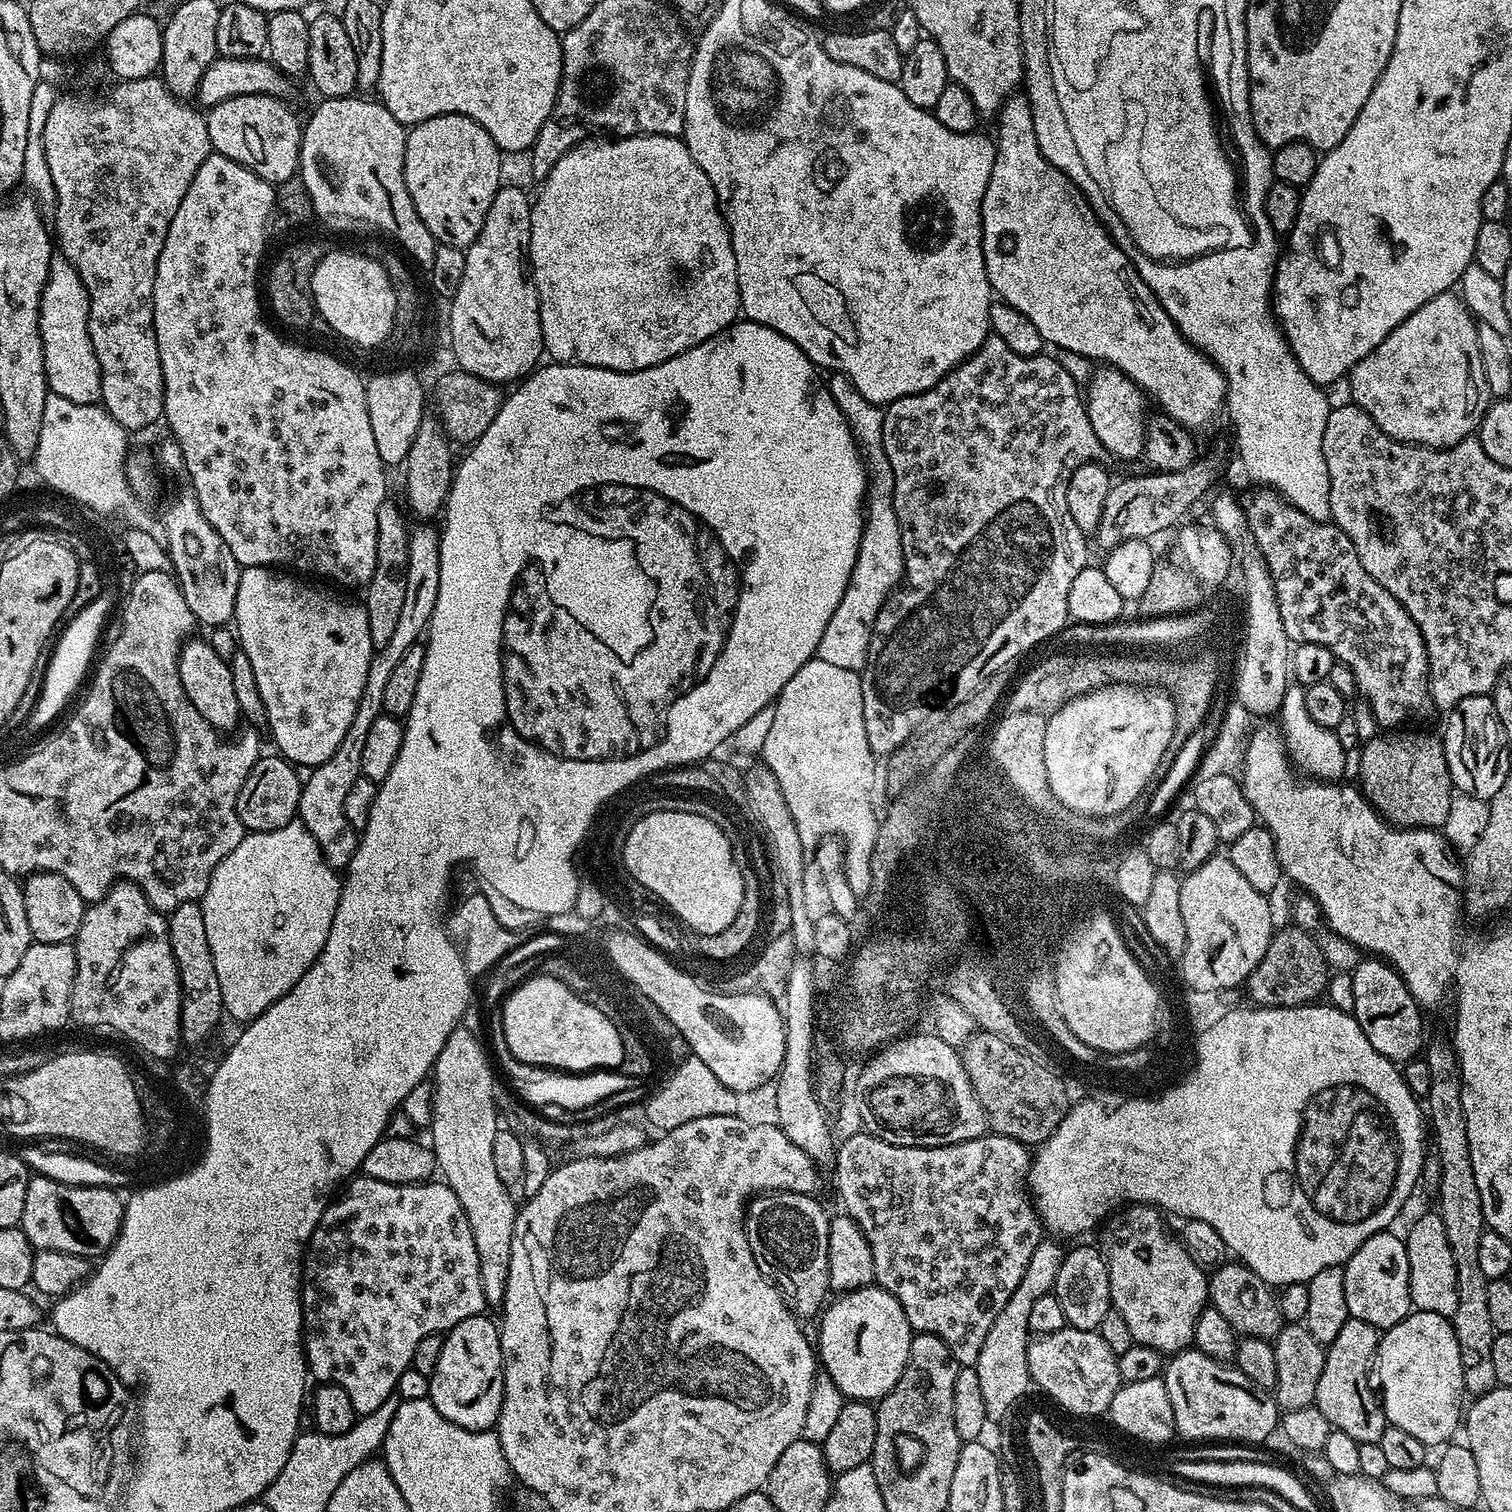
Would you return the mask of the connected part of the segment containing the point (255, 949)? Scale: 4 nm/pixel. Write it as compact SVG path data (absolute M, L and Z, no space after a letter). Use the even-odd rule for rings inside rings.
M299 822L269 832L248 832L242 838L242 842L238 842L238 846L234 846L234 850L230 850L230 854L222 858L222 862L210 878L210 886L204 895L202 907L206 918L206 939L210 941L210 954L214 954L214 971L218 973L218 986L222 986L222 1002L229 1017L233 1016L236 1020L244 1020L243 1022L257 1020L268 1007L278 1002L278 998L282 998L292 989L302 978L302 974L306 974L306 970L310 970L318 954L322 954L322 946L326 946L330 922L334 922L334 910L338 910L341 887L342 880L337 869L326 862L318 842L314 842L314 834L310 834L310 830L306 830L306 826Z

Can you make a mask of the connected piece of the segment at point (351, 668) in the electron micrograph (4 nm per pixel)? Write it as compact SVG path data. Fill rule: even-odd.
M271 567L244 568L238 582L238 598L236 599L236 614L234 617L234 631L238 637L238 648L245 652L254 670L258 691L265 703L265 712L268 715L267 731L272 731L272 740L277 744L279 755L293 765L308 764L315 766L326 762L338 750L338 742L346 738L346 730L350 730L350 722L354 722L354 710L358 710L358 698L362 698L362 686L366 686L366 670L370 670L370 658L374 651L370 642L370 622L366 618L363 603L347 604L336 596L327 596L308 584L303 584L295 575L283 576L283 571L273 570Z

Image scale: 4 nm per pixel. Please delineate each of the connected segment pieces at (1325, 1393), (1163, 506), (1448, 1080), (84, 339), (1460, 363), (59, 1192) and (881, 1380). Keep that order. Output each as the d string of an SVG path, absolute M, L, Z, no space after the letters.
M1348 1319L1342 1330L1338 1330L1338 1338L1334 1338L1334 1342L1327 1345L1324 1354L1325 1365L1322 1366L1322 1374L1318 1379L1316 1408L1322 1410L1322 1414L1326 1414L1326 1422L1330 1422L1335 1431L1350 1434L1350 1438L1354 1438L1360 1444L1379 1444L1382 1430L1386 1427L1381 1401L1374 1391L1373 1381L1372 1384L1368 1381L1368 1368L1370 1372L1376 1358L1376 1350L1380 1347L1380 1337L1381 1333L1374 1326L1370 1326L1370 1322Z
M1224 440L1218 441L1216 449L1209 456L1201 455L1193 464L1186 466L1186 470L1178 470L1177 472L1152 470L1147 473L1149 476L1128 476L1125 480L1117 479L1113 483L1110 494L1106 494L1106 507L1102 509L1102 522L1098 522L1098 530L1094 533L1095 547L1097 544L1098 547L1104 548L1103 550L1111 550L1127 540L1148 540L1153 538L1152 536L1158 535L1159 532L1166 531L1167 528L1173 527L1172 529L1175 529L1185 519L1183 516L1204 495L1207 497L1213 491L1212 483L1223 474L1224 467L1228 464L1228 448L1230 452L1229 441L1228 444Z
M1436 1040L1427 1045L1426 1059L1430 1066L1430 1086L1426 1090L1426 1120L1432 1123L1432 1140L1436 1143L1436 1156L1440 1159L1440 1208L1442 1226L1446 1226L1446 1242L1450 1242L1450 1254L1454 1254L1454 1270L1458 1278L1458 1310L1450 1317L1452 1329L1458 1338L1458 1354L1462 1354L1462 1382L1464 1391L1475 1398L1497 1387L1494 1378L1492 1339L1497 1331L1490 1322L1486 1286L1488 1279L1482 1274L1478 1263L1478 1241L1486 1230L1482 1214L1482 1194L1478 1194L1478 1182L1474 1182L1474 1162L1470 1162L1470 1138L1466 1138L1466 1114L1462 1110L1462 1086L1460 1085L1460 1065L1456 1062L1456 1050L1451 1043Z
M53 259L48 271L48 281L40 303L40 333L51 395L70 398L70 402L79 404L97 403L100 400L102 378L98 354L94 354L94 346L90 342L88 291L69 260Z
M1455 291L1443 292L1430 298L1430 302L1426 302L1426 306L1414 310L1414 314L1410 314L1410 318L1406 318L1406 322L1402 322L1394 330L1390 330L1390 334L1386 334L1386 338L1374 351L1366 354L1366 358L1362 358L1362 362L1358 362L1352 367L1352 371L1346 377L1346 385L1348 384L1349 390L1352 391L1351 403L1366 410L1366 414L1370 414L1370 418L1374 418L1374 422L1383 432L1390 438L1402 441L1403 444L1418 444L1422 448L1449 448L1458 442L1469 439L1479 429L1480 420L1484 417L1484 410L1490 403L1486 378L1482 374L1482 354L1478 350L1476 326L1477 321Z
M33 1175L26 1186L26 1206L22 1206L19 1227L23 1228L26 1238L33 1249L58 1250L66 1254L78 1254L85 1258L103 1257L104 1253L116 1243L116 1235L124 1221L125 1201L121 1193L111 1188L90 1188L66 1185L52 1181L48 1177Z
M879 1286L855 1288L831 1304L832 1301L819 1317L819 1363L848 1400L878 1402L902 1378L908 1361L914 1333L906 1314L898 1298Z

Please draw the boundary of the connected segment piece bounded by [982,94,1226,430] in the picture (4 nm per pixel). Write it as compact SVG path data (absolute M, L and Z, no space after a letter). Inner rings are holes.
M1023 94L1009 96L999 112L996 113L994 123L996 123L994 170L990 170L990 182L986 182L986 194L982 198L982 226L984 227L982 230L982 250L986 262L986 274L988 281L992 283L993 293L1003 303L1014 306L1014 310L1026 314L1026 318L1030 318L1030 322L1034 322L1038 334L1042 334L1045 345L1052 347L1053 344L1054 347L1065 348L1066 351L1073 352L1076 356L1085 356L1088 360L1100 360L1096 362L1118 369L1122 374L1129 376L1155 403L1156 400L1160 403L1159 411L1163 415L1169 416L1172 420L1177 420L1182 427L1189 430L1206 427L1219 412L1221 415L1226 404L1224 376L1220 373L1220 369L1210 357L1205 356L1200 349L1195 348L1180 333L1178 326L1170 318L1170 314L1166 314L1166 310L1152 295L1150 286L1146 286L1146 282L1142 282L1142 278L1130 262L1130 258L1126 258L1122 249L1112 241L1112 235L1104 227L1103 219L1096 215L1095 207L1091 203L1088 205L1088 200L1084 197L1086 195L1085 189L1079 188L1066 173L1058 170L1058 166L1054 166L1044 157L1038 146L1038 134L1034 134L1034 114L1030 110L1028 97Z

